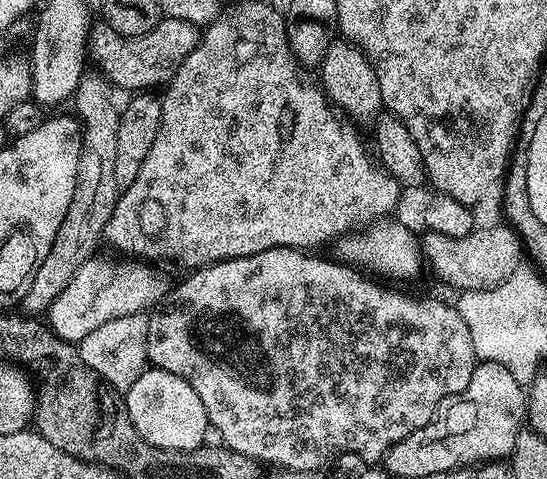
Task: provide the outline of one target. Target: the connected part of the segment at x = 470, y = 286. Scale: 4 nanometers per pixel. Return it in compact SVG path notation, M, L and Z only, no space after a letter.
M479 225L468 236L453 238L440 236L440 232L426 230L420 238L420 255L423 263L442 282L455 286L455 291L487 290L500 284L516 268L523 265L524 247L518 234L509 225L482 226Z

